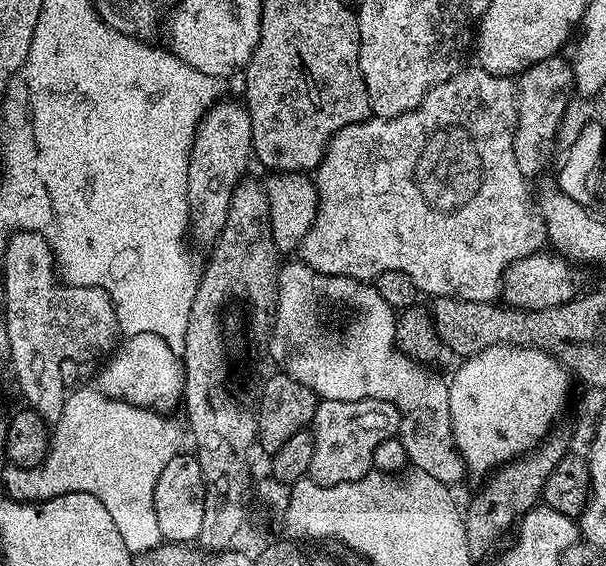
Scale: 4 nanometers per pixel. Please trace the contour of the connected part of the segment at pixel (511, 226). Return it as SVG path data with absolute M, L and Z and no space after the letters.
M480 67L462 68L451 79L439 83L429 90L421 105L410 113L398 117L375 117L348 125L340 129L325 148L325 157L317 164L315 184L317 187L317 214L311 231L303 239L299 250L300 260L312 267L316 273L354 277L356 281L372 282L383 271L403 271L411 275L415 287L422 294L434 297L457 297L460 301L496 302L501 296L501 280L505 268L532 253L546 248L545 221L540 212L529 202L527 178L515 164L512 139L517 126L517 91L514 82L507 77L496 77Z

